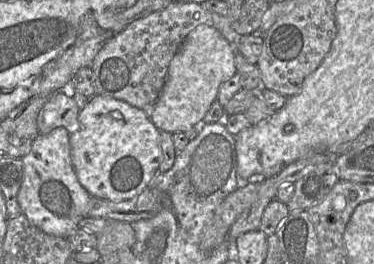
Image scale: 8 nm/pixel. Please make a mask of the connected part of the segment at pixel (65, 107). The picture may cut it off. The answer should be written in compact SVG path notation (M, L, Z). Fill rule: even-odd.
M68 89L55 92L50 96L37 116L39 134L47 134L58 127L64 127L70 134L80 129L78 122L80 109L72 96ZM49 110L58 112L57 120L51 126L47 126L43 121L45 113Z

